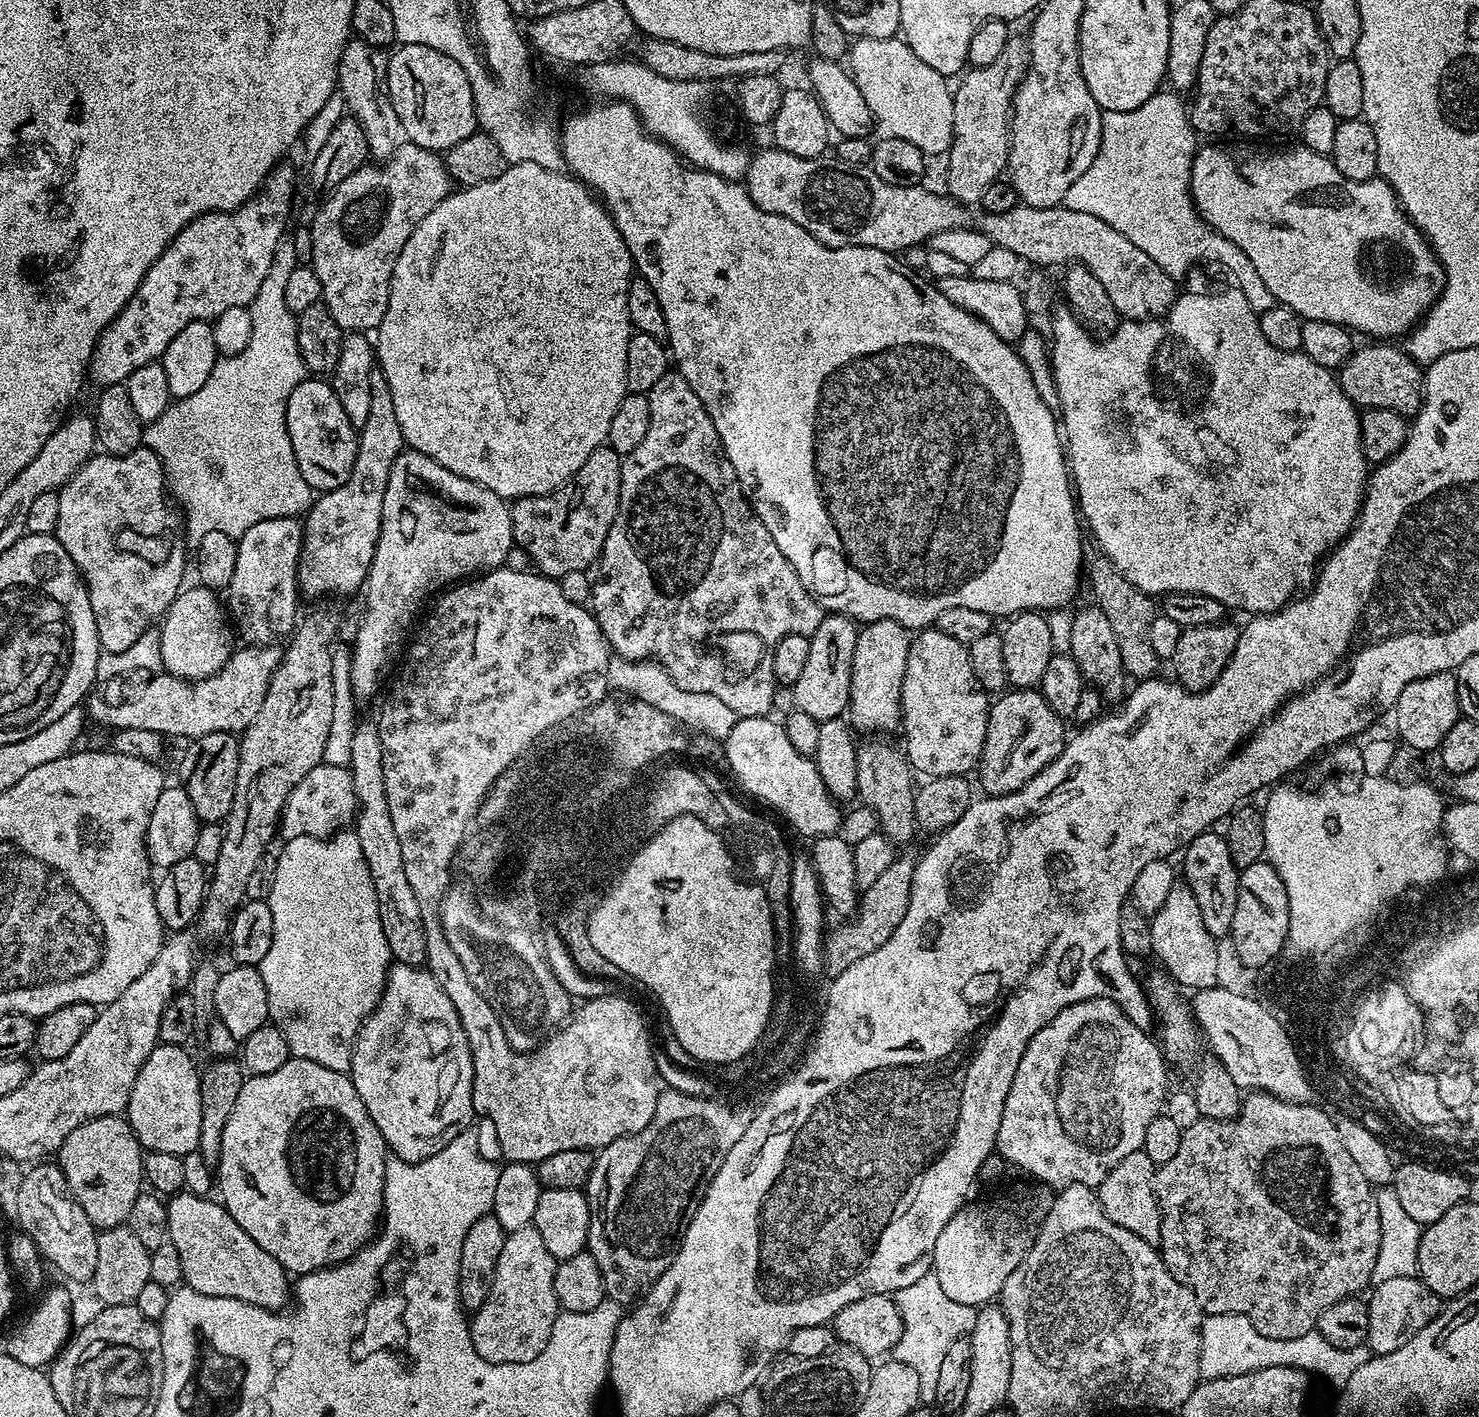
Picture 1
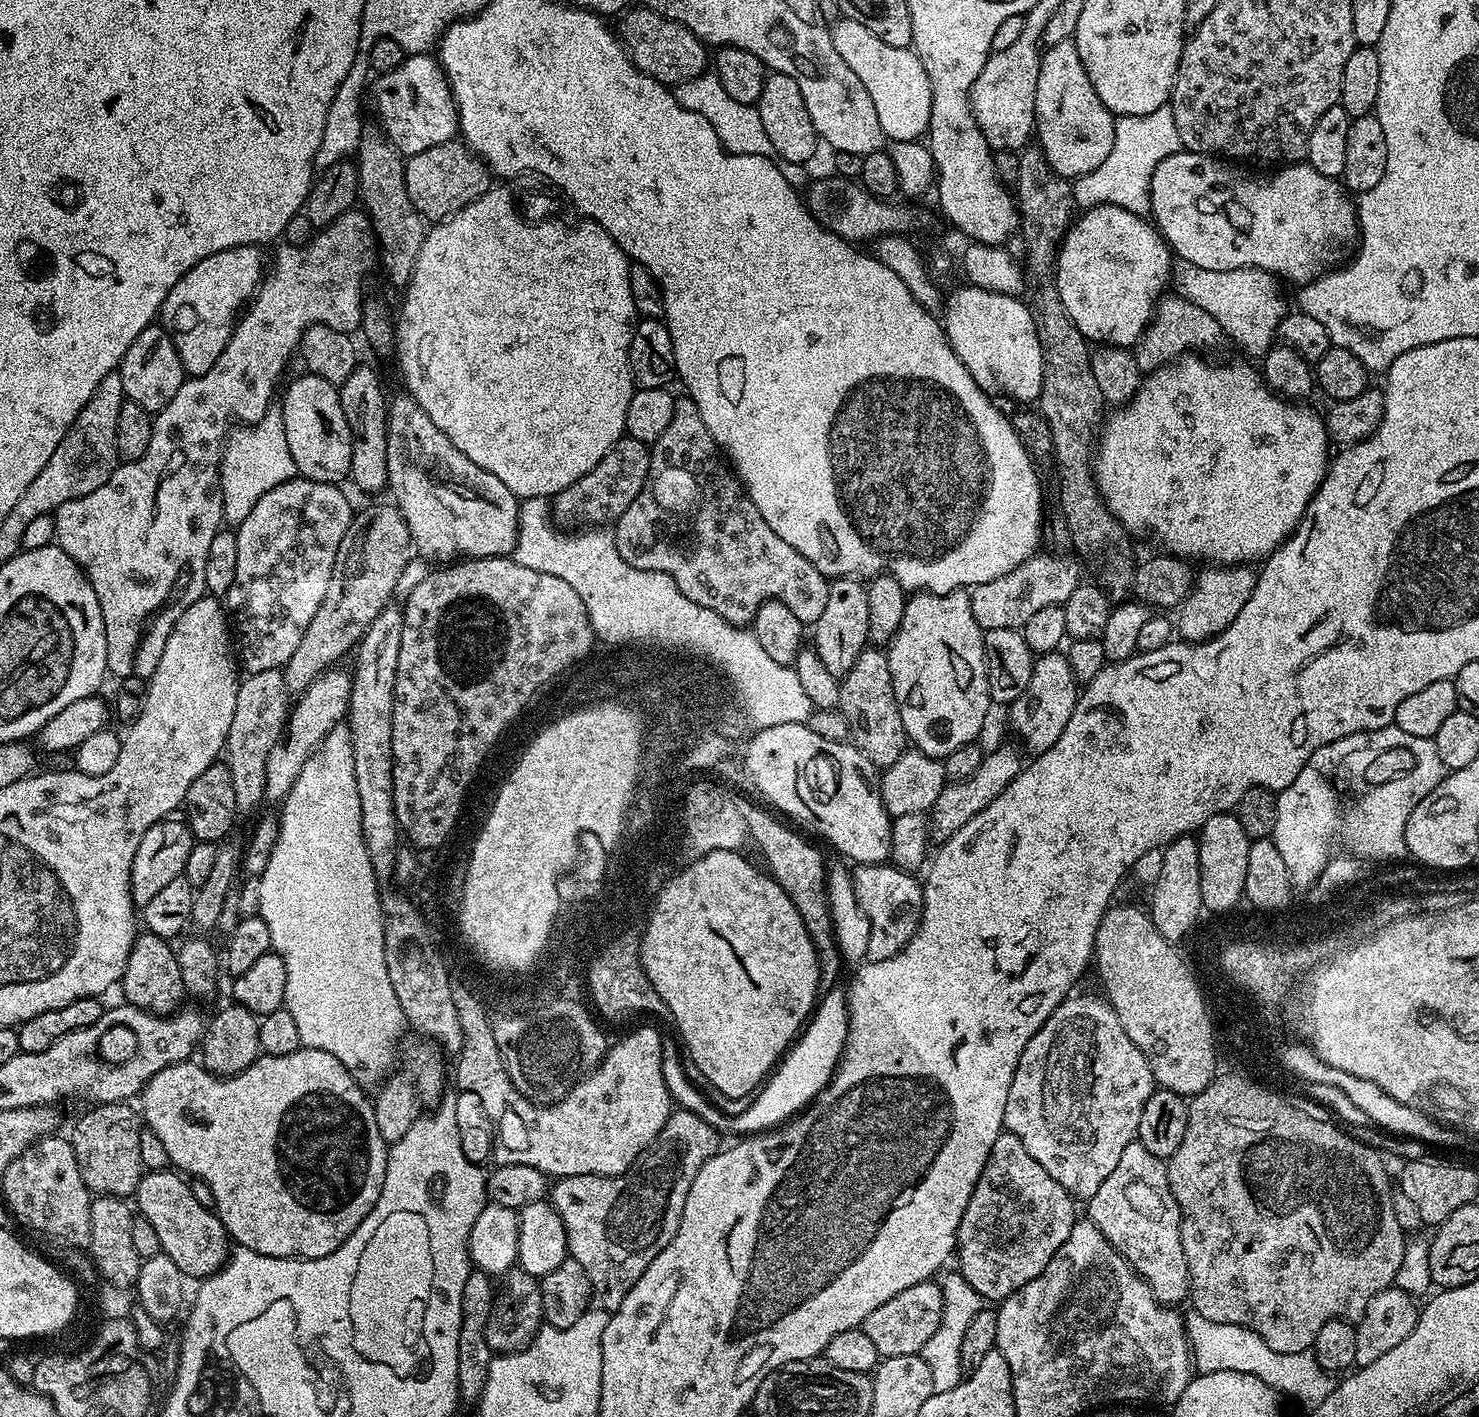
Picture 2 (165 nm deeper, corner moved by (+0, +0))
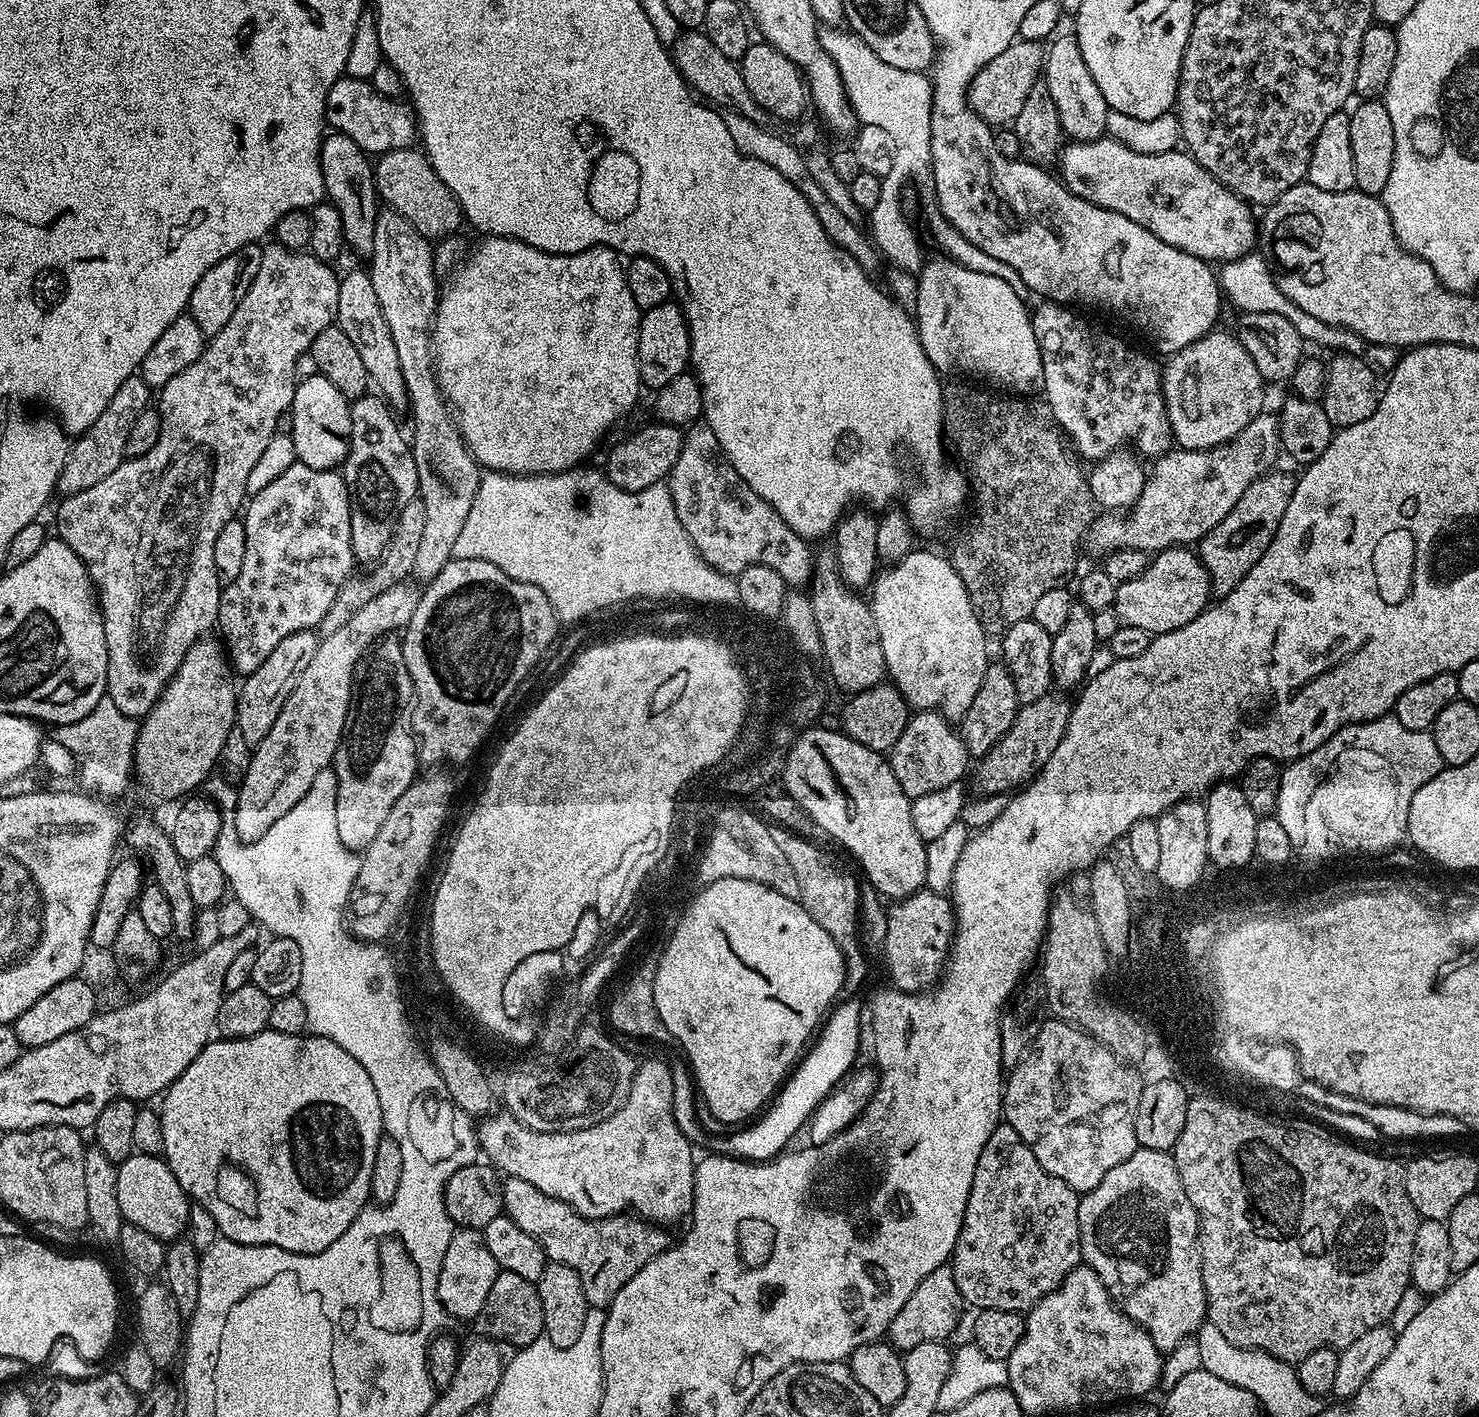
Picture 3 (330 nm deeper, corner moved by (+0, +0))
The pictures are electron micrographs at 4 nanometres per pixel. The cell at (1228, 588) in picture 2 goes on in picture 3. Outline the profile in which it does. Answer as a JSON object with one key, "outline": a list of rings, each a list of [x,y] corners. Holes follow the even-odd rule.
{"outline":[[[1269,470],[1259,476],[1250,486],[1246,486],[1246,494],[1238,498],[1238,506],[1198,541],[1198,555],[1206,566],[1208,577],[1212,579],[1212,591],[1223,598],[1230,590],[1250,574],[1250,566],[1266,554],[1266,546],[1274,542],[1274,534],[1278,534],[1278,526],[1282,522],[1282,514],[1286,514],[1286,506],[1296,489],[1297,477],[1288,472]]]}

